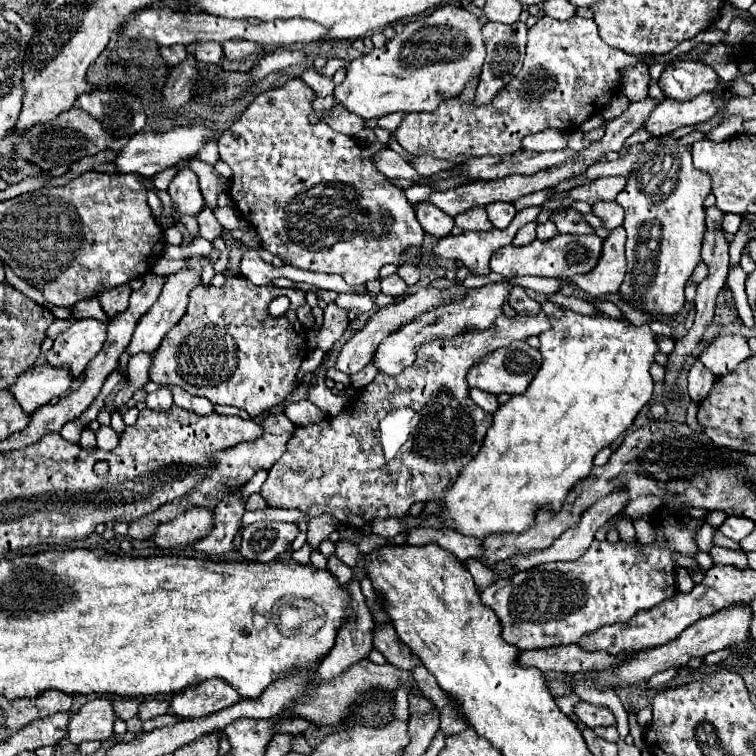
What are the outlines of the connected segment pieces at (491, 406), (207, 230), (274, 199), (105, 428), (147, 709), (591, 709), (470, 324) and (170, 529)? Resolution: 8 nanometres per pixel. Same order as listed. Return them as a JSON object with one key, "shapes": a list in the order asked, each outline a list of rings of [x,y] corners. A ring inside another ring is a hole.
{"shapes":[[[[471,389],[469,391],[469,397],[487,413],[493,413],[499,405],[497,405],[497,397],[495,395],[489,395],[489,393],[483,393],[479,389]]],[[[203,207],[203,211],[197,215],[197,223],[199,223],[199,229],[201,229],[199,231],[201,237],[205,237],[209,241],[219,237],[221,225],[219,225],[219,221],[215,219],[215,215],[213,215],[213,211],[209,207]]],[[[293,79],[289,81],[285,87],[281,89],[275,89],[275,91],[265,91],[261,95],[257,95],[257,99],[245,109],[243,117],[231,125],[229,131],[225,131],[221,137],[219,137],[219,155],[221,159],[231,167],[233,171],[233,183],[229,187],[229,195],[233,199],[233,203],[237,205],[239,213],[243,215],[243,219],[259,233],[261,241],[263,241],[263,247],[267,251],[271,251],[273,255],[281,257],[285,263],[293,265],[293,267],[299,267],[299,269],[309,269],[309,271],[321,271],[321,273],[337,273],[345,279],[345,283],[349,285],[365,285],[369,279],[375,279],[379,277],[379,269],[385,265],[385,263],[395,263],[395,265],[415,265],[419,267],[421,265],[421,257],[411,257],[411,259],[405,259],[405,251],[409,247],[421,247],[423,245],[423,237],[425,237],[425,231],[421,229],[419,221],[415,219],[415,209],[413,205],[407,201],[405,193],[401,187],[393,185],[373,163],[373,157],[363,157],[363,151],[365,147],[355,139],[355,137],[349,137],[349,135],[341,135],[337,131],[333,131],[329,125],[325,123],[309,123],[309,115],[311,115],[311,101],[315,99],[315,91],[311,91],[303,79]]],[[[101,425],[97,431],[97,447],[105,451],[113,451],[119,443],[119,435],[113,431],[111,425]]],[[[151,699],[151,701],[143,701],[139,707],[139,717],[141,719],[151,719],[151,717],[159,717],[165,715],[167,709],[171,707],[169,701],[165,699]]],[[[585,701],[575,705],[575,715],[579,717],[579,721],[583,721],[591,729],[615,725],[615,717],[613,717],[613,713],[607,707],[591,705],[591,703],[585,703]]],[[[491,283],[491,285],[481,287],[479,291],[471,289],[463,301],[449,303],[449,305],[437,309],[437,311],[431,311],[431,313],[425,313],[425,315],[417,317],[413,323],[403,325],[397,333],[389,335],[377,347],[377,353],[373,357],[375,365],[379,367],[379,371],[395,377],[415,361],[417,345],[425,343],[425,341],[431,341],[435,337],[455,337],[455,335],[459,335],[463,331],[469,331],[469,329],[487,329],[487,327],[491,327],[495,323],[495,319],[501,315],[501,305],[507,301],[509,287],[511,287],[509,283]]],[[[207,507],[191,509],[185,513],[179,513],[173,521],[163,523],[157,533],[153,535],[153,541],[159,547],[175,547],[175,545],[191,545],[199,541],[203,535],[211,533],[211,527],[215,519],[211,519],[213,509],[207,511]]]]}

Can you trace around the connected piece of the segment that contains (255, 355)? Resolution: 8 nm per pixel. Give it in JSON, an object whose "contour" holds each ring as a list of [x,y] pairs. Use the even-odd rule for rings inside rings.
{"contour":[[[243,275],[229,277],[221,287],[195,287],[189,295],[187,313],[183,319],[165,335],[163,343],[153,355],[149,379],[159,385],[179,385],[191,395],[207,397],[217,405],[233,405],[245,409],[251,417],[257,417],[271,407],[279,405],[295,387],[295,375],[301,361],[307,357],[307,337],[295,317],[295,309],[305,303],[305,291],[301,289],[279,289],[273,285],[253,285]],[[277,295],[291,299],[291,309],[283,317],[271,317],[267,305]]]}

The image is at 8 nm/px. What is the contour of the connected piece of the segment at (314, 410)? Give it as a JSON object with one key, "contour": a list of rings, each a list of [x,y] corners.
{"contour":[[[299,401],[299,403],[291,403],[285,409],[285,415],[295,423],[295,425],[311,425],[311,423],[319,423],[325,415],[319,407],[315,407],[311,401]]]}

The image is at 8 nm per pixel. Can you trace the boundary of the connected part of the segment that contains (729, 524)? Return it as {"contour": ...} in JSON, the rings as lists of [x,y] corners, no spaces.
{"contour":[[[727,517],[721,533],[733,541],[741,541],[743,537],[747,537],[751,531],[755,529],[755,521],[753,519],[743,519],[743,517]]]}

